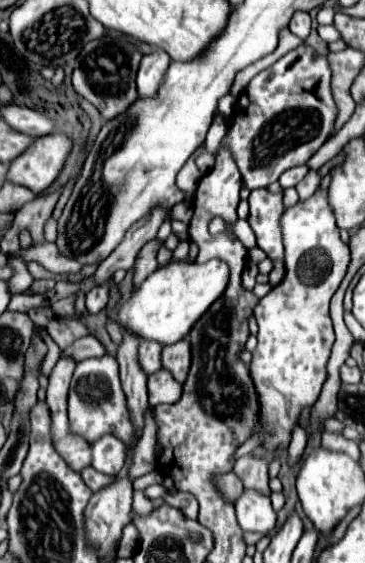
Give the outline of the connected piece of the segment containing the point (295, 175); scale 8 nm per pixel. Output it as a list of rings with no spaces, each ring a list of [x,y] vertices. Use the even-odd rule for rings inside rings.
[[[301,165],[301,167],[293,167],[293,169],[285,171],[285,173],[279,177],[279,185],[281,185],[283,189],[287,189],[287,187],[295,187],[295,185],[305,177],[307,171],[309,171],[309,169],[307,169],[305,165]]]

